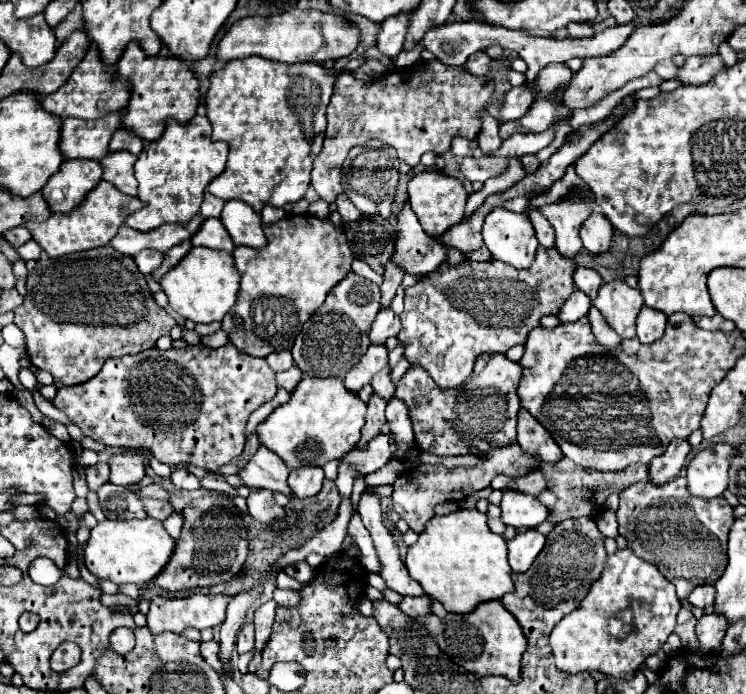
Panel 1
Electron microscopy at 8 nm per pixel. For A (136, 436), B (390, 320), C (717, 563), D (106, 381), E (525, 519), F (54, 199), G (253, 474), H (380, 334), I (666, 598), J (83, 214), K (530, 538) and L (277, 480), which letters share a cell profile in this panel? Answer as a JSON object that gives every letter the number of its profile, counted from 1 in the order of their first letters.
{"A":1,"B":2,"C":3,"D":1,"E":4,"F":5,"G":6,"H":2,"I":7,"J":8,"K":9,"L":6}

